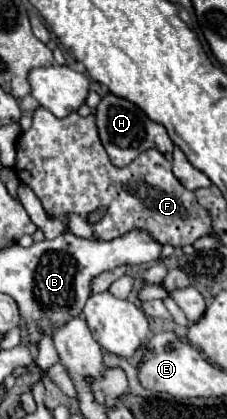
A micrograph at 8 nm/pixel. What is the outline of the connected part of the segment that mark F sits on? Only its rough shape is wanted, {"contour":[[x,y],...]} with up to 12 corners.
{"contour":[[34,111],[16,175],[96,239],[184,247],[210,217],[156,149],[110,163],[96,117]]}

